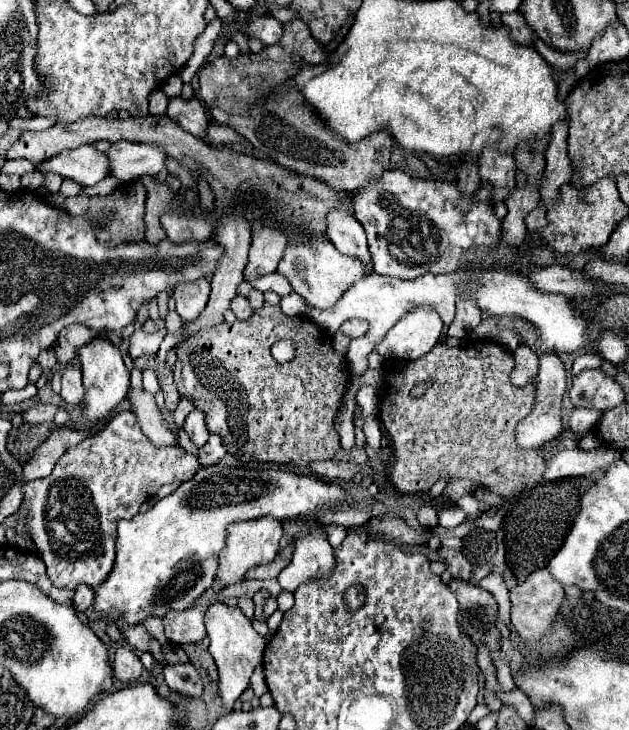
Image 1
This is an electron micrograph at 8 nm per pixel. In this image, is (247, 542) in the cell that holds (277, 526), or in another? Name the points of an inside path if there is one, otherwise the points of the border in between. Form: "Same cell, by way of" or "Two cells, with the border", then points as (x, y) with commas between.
Same cell, by way of (255, 533)

